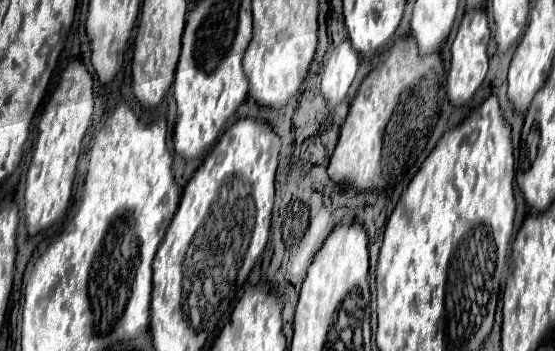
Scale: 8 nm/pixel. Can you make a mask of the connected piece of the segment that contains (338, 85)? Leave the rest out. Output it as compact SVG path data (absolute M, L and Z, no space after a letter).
M344 40L340 46L332 50L330 58L324 64L324 74L322 74L322 96L330 110L344 100L356 76L358 64L360 58L358 52L352 48L350 40Z

